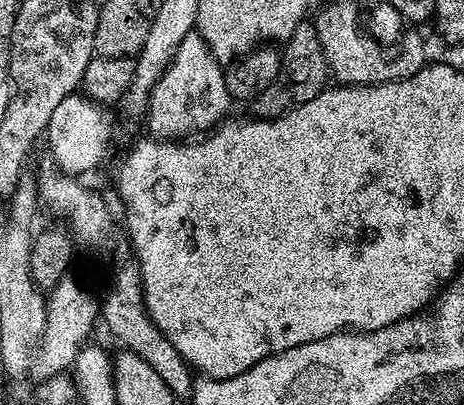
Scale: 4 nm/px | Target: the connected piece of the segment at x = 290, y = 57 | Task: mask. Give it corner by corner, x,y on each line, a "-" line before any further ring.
315,22
299,23
294,33
290,33
290,37
283,40
278,77
274,77
274,81
270,81
270,85
266,85
266,89
251,100
251,114
258,119
277,119
284,112
301,107
306,101
313,99
319,91
325,90
329,83
326,57
318,41

